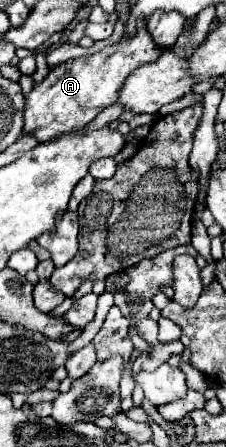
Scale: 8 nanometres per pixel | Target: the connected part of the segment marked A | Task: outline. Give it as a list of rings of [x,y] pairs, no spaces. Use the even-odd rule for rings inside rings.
[[[145,21],[137,23],[135,35],[123,35],[121,41],[103,47],[97,53],[69,59],[57,67],[53,67],[47,79],[33,87],[33,91],[25,97],[25,135],[33,135],[39,143],[65,135],[67,131],[83,129],[91,123],[105,107],[117,101],[117,93],[125,79],[141,65],[153,63],[165,47],[159,47],[151,33],[147,31]]]

